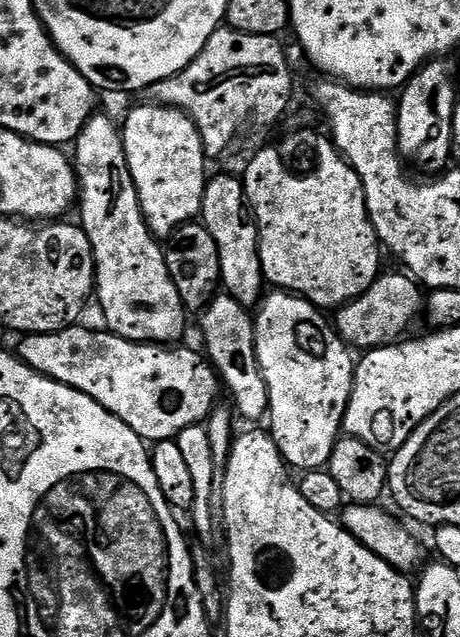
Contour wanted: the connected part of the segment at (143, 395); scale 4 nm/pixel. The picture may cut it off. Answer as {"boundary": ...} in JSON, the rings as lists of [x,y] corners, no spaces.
{"boundary":[[[76,325],[73,327],[66,327],[64,331],[54,331],[53,333],[45,333],[44,335],[23,335],[20,338],[19,351],[17,350],[17,357],[25,364],[26,367],[31,367],[37,374],[44,375],[50,379],[57,380],[58,383],[65,384],[66,387],[77,389],[81,393],[85,393],[93,401],[97,401],[109,413],[113,413],[113,417],[117,417],[121,421],[125,421],[125,425],[129,425],[129,429],[133,429],[133,433],[137,433],[148,444],[154,445],[165,441],[166,439],[175,439],[190,427],[202,424],[211,416],[211,412],[216,408],[220,402],[219,391],[221,395],[221,380],[214,367],[202,354],[199,355],[191,347],[183,347],[184,345],[164,345],[161,343],[134,343],[120,335],[113,335],[106,329],[100,331],[90,331],[84,325]]]}

